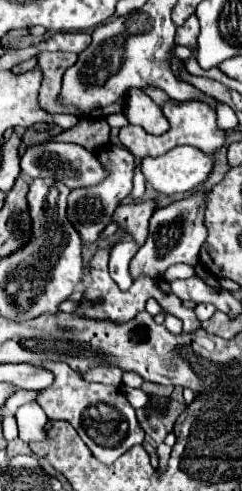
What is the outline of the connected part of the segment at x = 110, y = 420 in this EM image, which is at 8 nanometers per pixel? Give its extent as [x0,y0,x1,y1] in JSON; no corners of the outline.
[38,362,144,464]

